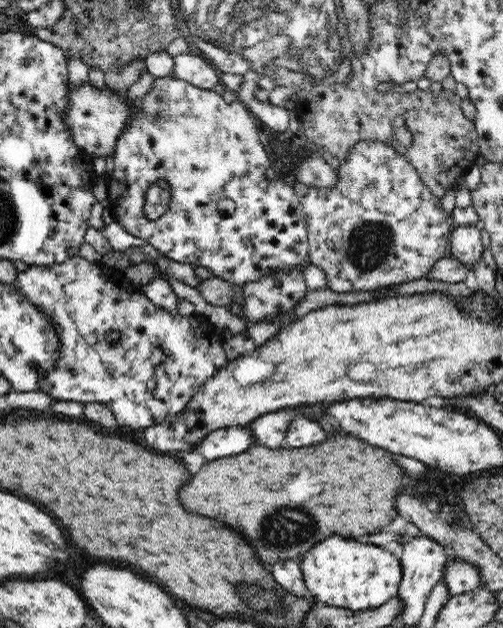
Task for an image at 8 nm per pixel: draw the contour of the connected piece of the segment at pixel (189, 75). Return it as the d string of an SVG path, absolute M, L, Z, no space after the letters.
M181 53L181 55L175 55L173 59L175 78L188 81L203 89L213 89L220 81L219 70L203 56Z

